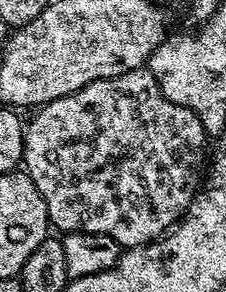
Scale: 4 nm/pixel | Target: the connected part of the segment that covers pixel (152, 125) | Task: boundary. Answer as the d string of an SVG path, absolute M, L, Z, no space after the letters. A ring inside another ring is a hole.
M148 67L136 68L115 78L96 80L80 90L72 92L71 95L65 95L63 98L42 105L32 116L34 117L30 124L28 121L25 128L22 161L26 175L29 175L35 182L36 189L39 190L40 197L43 198L44 205L47 206L52 227L61 229L59 231L62 233L91 233L96 236L115 238L117 244L123 248L144 247L150 241L160 239L169 228L176 224L177 220L184 215L185 210L189 208L190 202L199 190L207 160L209 137L203 130L202 122L193 111L166 98Z

